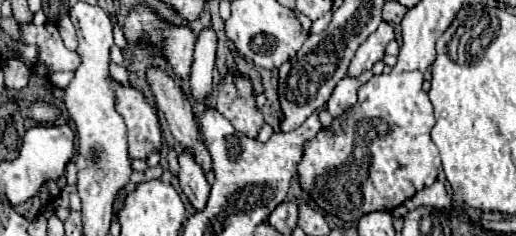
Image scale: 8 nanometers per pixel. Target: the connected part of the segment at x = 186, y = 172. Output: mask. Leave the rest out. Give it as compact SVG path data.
M181 152L179 164L181 164L179 182L181 182L183 194L185 194L187 200L193 204L195 210L203 210L205 204L207 204L211 186L207 184L201 166L199 166L187 152Z

